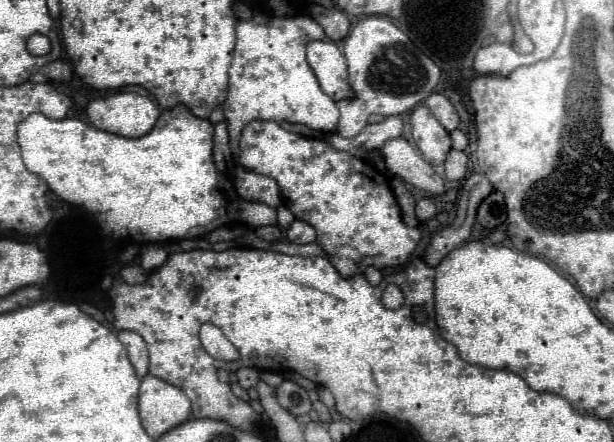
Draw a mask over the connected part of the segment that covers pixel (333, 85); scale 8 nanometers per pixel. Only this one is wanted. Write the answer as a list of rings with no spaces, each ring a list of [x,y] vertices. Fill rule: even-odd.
[[[329,39],[307,43],[307,63],[313,69],[321,89],[335,101],[351,97],[351,87],[347,83],[347,63],[337,47]]]

